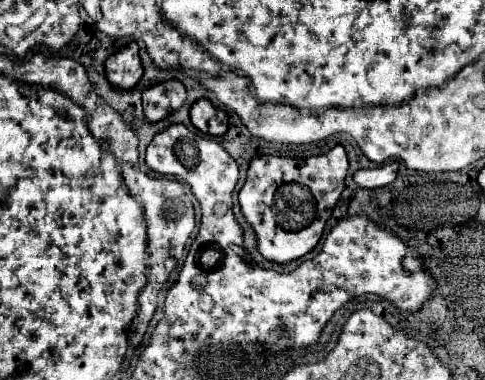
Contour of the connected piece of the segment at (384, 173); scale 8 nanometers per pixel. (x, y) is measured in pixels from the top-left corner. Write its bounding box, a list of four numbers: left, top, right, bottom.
[353,162,397,188]

